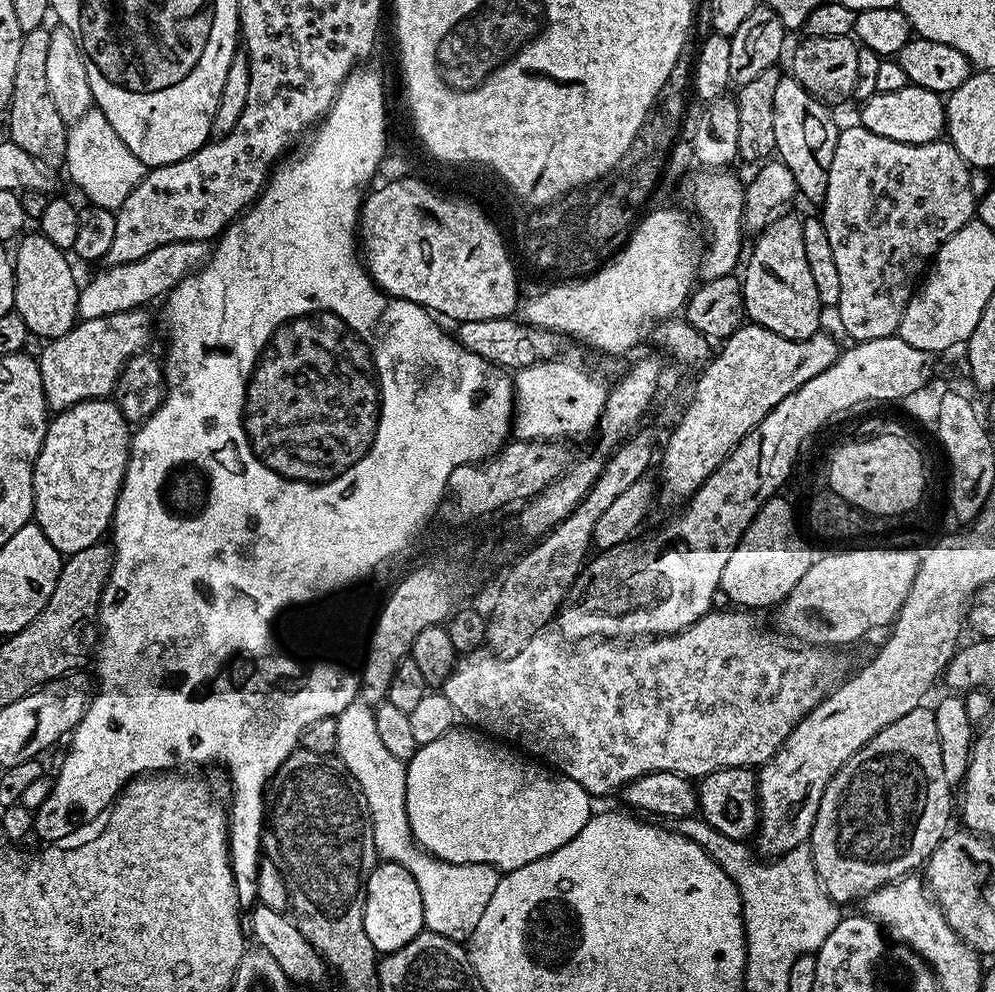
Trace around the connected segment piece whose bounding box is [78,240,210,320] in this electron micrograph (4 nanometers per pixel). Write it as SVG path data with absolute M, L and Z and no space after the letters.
M187 240L158 246L158 250L150 250L146 258L138 258L134 262L104 266L97 276L90 277L86 282L83 281L78 298L78 317L80 320L106 318L110 314L144 308L151 300L159 301L167 297L173 286L180 280L186 279L194 272L199 272L209 255L209 241Z

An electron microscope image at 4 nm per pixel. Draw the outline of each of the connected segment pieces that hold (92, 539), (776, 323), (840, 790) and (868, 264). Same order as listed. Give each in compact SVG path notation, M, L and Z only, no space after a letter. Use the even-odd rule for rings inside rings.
M108 398L102 400L87 400L81 404L75 404L72 408L67 408L64 412L57 412L48 421L48 429L46 430L46 438L42 442L42 450L36 459L36 465L32 471L32 511L34 513L34 523L42 530L42 534L46 534L46 538L50 542L50 546L54 546L65 557L78 554L78 550L86 550L86 546L94 546L101 543L100 536L109 531L112 523L112 515L116 509L118 502L118 494L120 488L124 484L124 475L128 469L128 458L132 447L132 438L130 435L130 425L127 420L122 418L122 414L118 410L118 406Z
M781 215L771 220L755 237L752 253L747 253L742 268L744 286L744 311L747 319L787 340L805 340L821 331L818 288L810 275L804 246L804 225L801 217ZM748 260L748 265L747 264Z
M921 706L910 710L910 714L902 714L902 718L898 718L898 722L890 722L890 726L886 726L874 738L870 738L870 742L866 742L866 746L862 746L862 750L858 750L838 769L830 778L830 782L826 786L826 790L822 794L822 802L818 802L818 814L814 818L814 826L812 827L812 835L810 837L810 847L812 850L812 861L814 862L814 870L820 879L820 885L824 888L824 892L830 899L841 906L847 906L851 900L859 901L868 893L878 890L883 884L893 884L896 880L901 880L903 876L915 873L916 867L923 865L932 855L938 845L944 840L950 831L948 823L952 820L952 812L954 816L954 804L952 808L952 792L953 785L946 782L946 770L942 770L942 746L938 746L938 722L936 721L936 713L931 707Z
M863 126L855 127L840 128L822 201L822 219L830 250L834 250L834 266L838 266L840 324L846 335L859 342L899 333L902 314L918 281L936 251L973 219L978 196L972 193L970 165L943 139L929 144L907 144L882 138L882 134L874 134Z

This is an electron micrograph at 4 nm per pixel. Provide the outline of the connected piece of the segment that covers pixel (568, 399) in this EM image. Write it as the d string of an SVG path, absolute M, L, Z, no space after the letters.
M563 359L536 361L513 375L513 435L520 440L569 439L599 425L608 388Z

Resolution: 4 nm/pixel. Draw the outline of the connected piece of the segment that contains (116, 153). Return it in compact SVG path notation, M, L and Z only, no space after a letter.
M93 110L82 114L78 122L70 125L66 142L66 173L84 191L83 199L87 203L118 206L126 202L130 190L138 186L145 171L144 165L134 158L126 142L118 138L106 114Z

